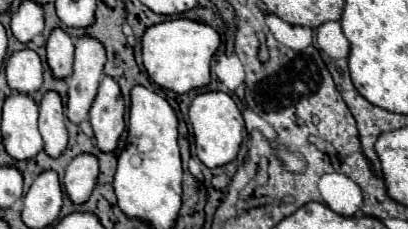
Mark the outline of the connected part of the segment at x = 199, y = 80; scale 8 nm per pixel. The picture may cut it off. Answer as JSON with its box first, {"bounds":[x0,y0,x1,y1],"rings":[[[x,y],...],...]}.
{"bounds":[141,18,221,94],"rings":[[[175,18],[149,26],[141,38],[141,44],[143,44],[143,66],[149,78],[161,88],[185,94],[193,88],[203,88],[209,84],[211,58],[217,52],[221,38],[217,30],[213,30],[209,24],[195,22],[189,18]]]}

